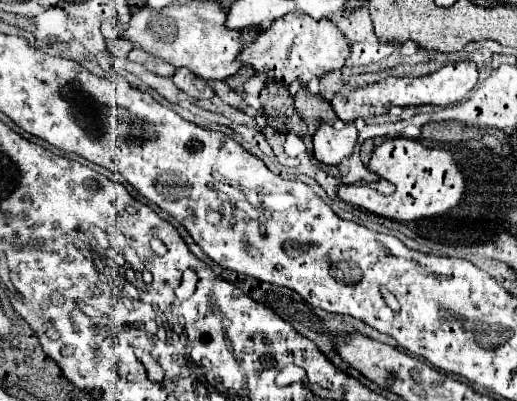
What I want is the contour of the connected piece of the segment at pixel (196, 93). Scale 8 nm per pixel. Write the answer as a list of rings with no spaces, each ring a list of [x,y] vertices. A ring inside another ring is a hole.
[[[176,69],[176,75],[172,77],[176,87],[182,89],[184,93],[188,93],[194,99],[212,99],[214,91],[210,89],[210,85],[200,79],[198,75],[192,75],[192,71],[188,69]]]

